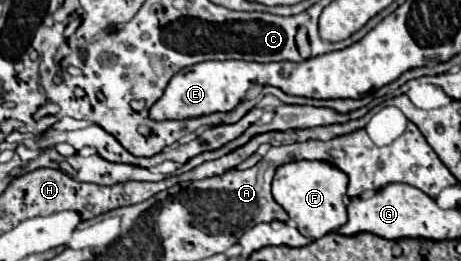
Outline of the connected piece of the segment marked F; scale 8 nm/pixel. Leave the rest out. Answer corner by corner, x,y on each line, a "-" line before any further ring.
289,162
277,168
273,178
273,198
279,206
285,208
291,220
297,222
297,228
307,238
321,238
325,234
337,232
345,220
347,210
343,204
343,196
347,190
347,176
331,166
329,162

